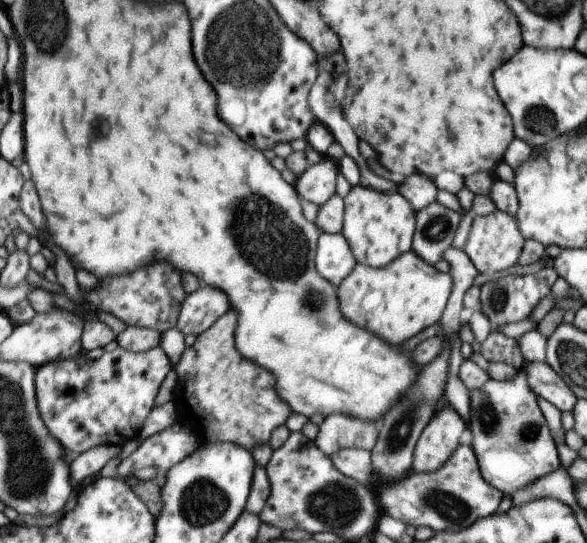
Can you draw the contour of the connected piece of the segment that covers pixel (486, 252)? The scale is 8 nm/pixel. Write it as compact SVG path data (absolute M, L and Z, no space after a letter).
M496 209L489 214L475 215L472 218L462 250L469 257L478 274L484 273L484 271L498 273L517 263L521 250L524 249L522 236L516 217Z

